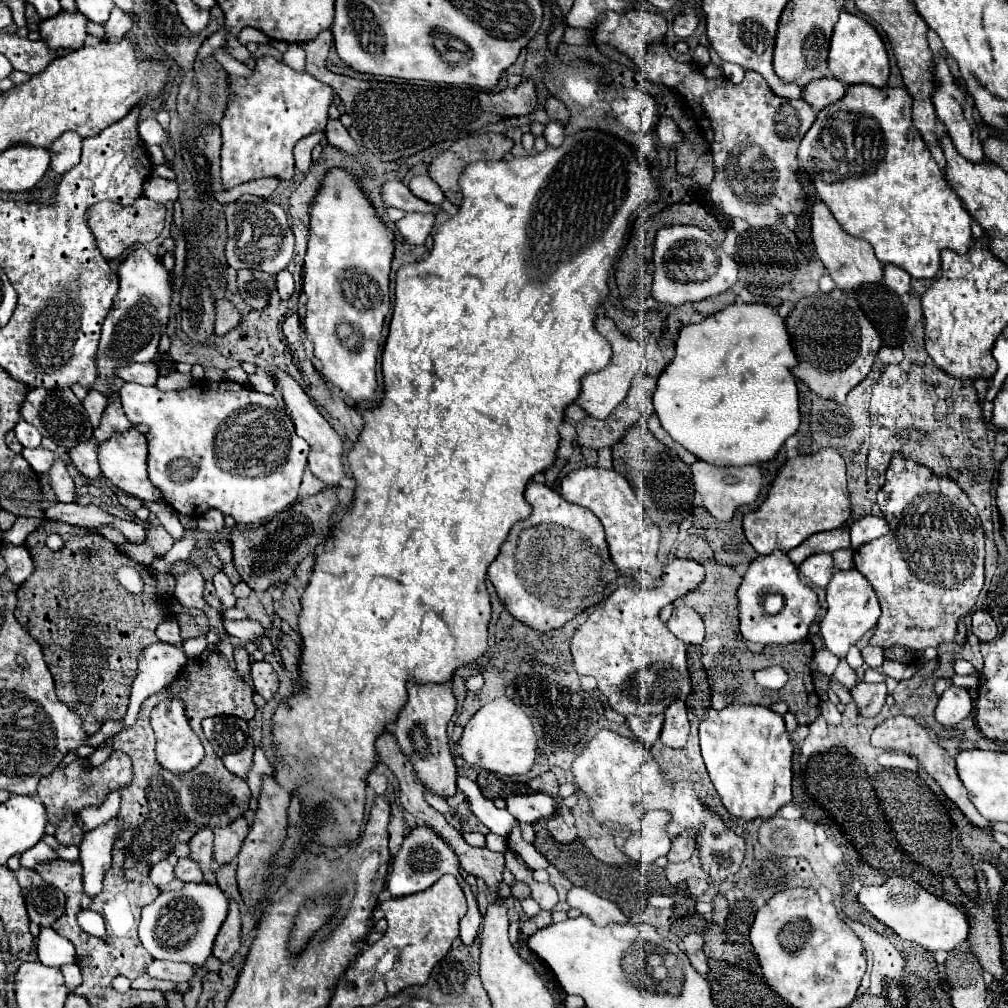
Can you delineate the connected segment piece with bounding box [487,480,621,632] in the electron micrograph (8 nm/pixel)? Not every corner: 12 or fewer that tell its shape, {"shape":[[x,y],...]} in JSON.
{"shape":[[533,480],[487,576],[513,618],[561,628],[621,572],[587,508]]}

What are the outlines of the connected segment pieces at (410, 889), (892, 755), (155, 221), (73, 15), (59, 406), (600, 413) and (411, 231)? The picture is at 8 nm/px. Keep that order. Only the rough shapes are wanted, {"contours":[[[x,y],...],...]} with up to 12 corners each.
{"contours":[[[413,828],[393,860],[387,890],[409,896],[453,874],[467,898],[461,942],[473,944],[475,896],[455,852],[429,828]],[[899,750],[879,754],[885,768],[903,768],[919,772],[921,764],[915,756]],[[149,198],[133,206],[99,202],[91,232],[107,260],[153,242],[165,206]],[[65,12],[41,20],[41,38],[51,48],[85,44],[87,18]],[[31,388],[21,416],[67,450],[93,436],[71,388]],[[611,318],[595,328],[613,348],[611,362],[581,378],[575,404],[607,418],[645,366],[643,348]],[[409,212],[395,222],[409,244],[425,244],[435,216]]]}

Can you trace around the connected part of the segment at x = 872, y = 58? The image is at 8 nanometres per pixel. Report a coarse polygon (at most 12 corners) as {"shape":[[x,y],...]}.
{"shape":[[845,10],[827,64],[845,86],[887,86],[883,40]]}

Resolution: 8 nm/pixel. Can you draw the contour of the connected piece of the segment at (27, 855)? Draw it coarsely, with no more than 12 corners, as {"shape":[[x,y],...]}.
{"shape":[[43,840],[21,854],[20,864],[33,870],[57,854]]}

